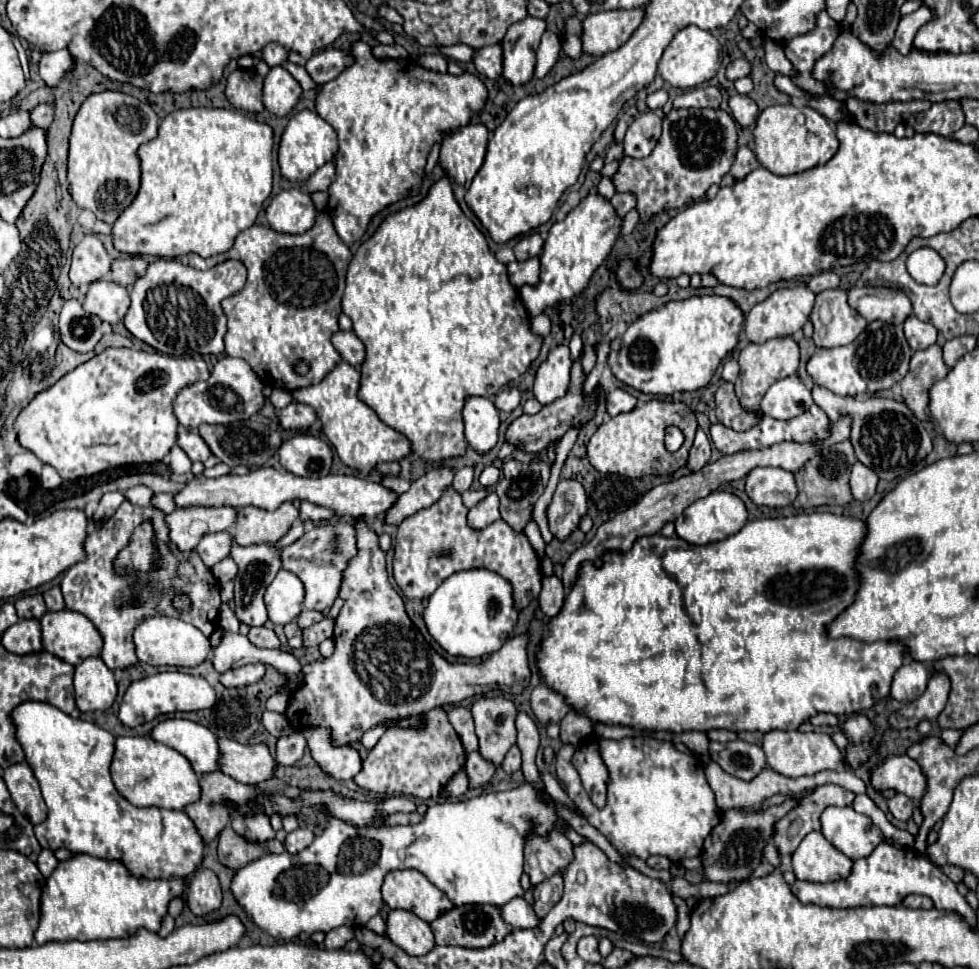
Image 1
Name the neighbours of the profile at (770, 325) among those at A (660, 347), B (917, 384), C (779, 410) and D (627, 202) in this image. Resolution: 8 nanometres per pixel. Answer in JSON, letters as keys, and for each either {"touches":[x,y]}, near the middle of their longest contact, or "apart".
{"A":{"touches":[742,326]},"B":"apart","C":"apart","D":"apart"}

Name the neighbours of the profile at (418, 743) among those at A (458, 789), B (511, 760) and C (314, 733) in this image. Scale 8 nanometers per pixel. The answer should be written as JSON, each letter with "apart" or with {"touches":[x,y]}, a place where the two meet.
{"A":{"touches":[453,775]},"B":"apart","C":{"touches":[358,771]}}

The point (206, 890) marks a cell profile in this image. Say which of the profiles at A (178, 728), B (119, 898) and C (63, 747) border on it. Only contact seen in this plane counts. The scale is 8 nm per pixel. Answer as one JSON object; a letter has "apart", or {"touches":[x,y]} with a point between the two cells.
{"A":"apart","B":{"touches":[187,887]},"C":{"touches":[194,873]}}

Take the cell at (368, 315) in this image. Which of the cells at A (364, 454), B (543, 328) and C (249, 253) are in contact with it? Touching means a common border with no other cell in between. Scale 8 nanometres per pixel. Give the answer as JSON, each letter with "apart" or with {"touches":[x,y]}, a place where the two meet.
{"A":{"touches":[379,416]},"B":{"touches":[532,331]},"C":{"touches":[345,284]}}

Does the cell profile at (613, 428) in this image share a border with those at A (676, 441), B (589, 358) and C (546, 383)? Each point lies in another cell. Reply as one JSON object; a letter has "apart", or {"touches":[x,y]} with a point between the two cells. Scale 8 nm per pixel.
{"A":{"touches":[664,438]},"B":"apart","C":"apart"}

